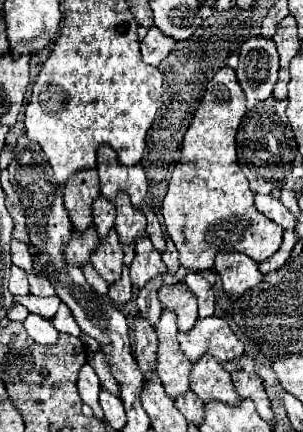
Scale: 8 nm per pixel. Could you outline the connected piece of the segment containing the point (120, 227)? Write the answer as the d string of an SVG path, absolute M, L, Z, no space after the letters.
M119 192L115 198L115 208L117 208L117 218L115 218L115 232L119 236L119 242L123 246L125 258L123 262L129 266L135 258L135 238L137 236L147 236L145 232L145 216L141 210L133 208L129 202L129 196L125 192Z

